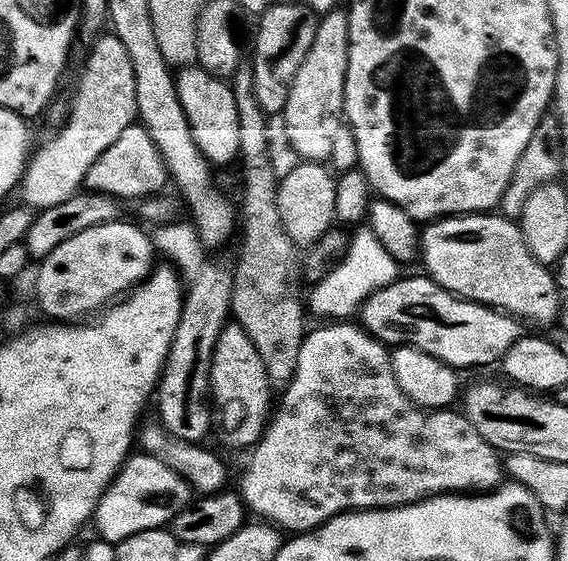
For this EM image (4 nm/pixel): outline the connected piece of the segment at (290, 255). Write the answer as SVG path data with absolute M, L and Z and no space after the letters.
M242 61L237 65L230 84L238 110L238 159L244 177L242 207L238 211L242 241L236 265L232 267L231 316L257 348L266 368L268 385L279 395L297 370L298 351L308 327L304 321L306 309L299 297L300 257L295 242L286 235L278 212L279 178L268 153L269 120L254 96L251 62Z

